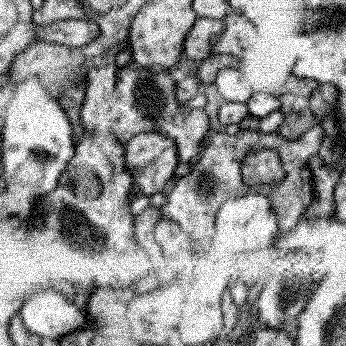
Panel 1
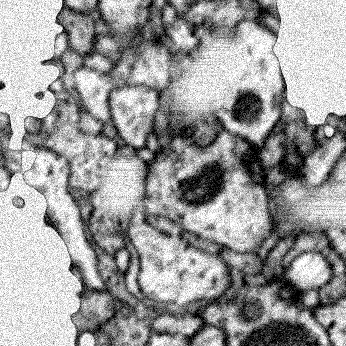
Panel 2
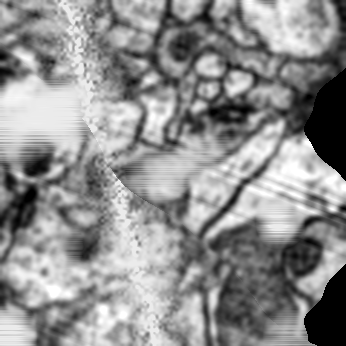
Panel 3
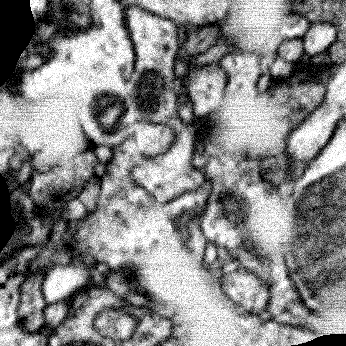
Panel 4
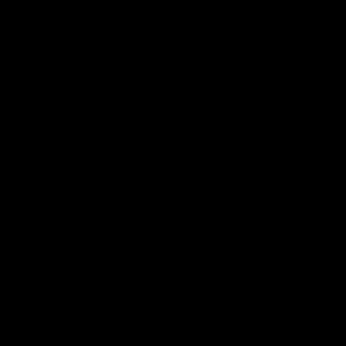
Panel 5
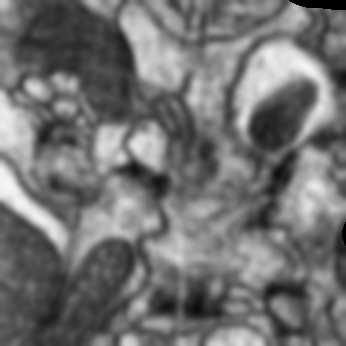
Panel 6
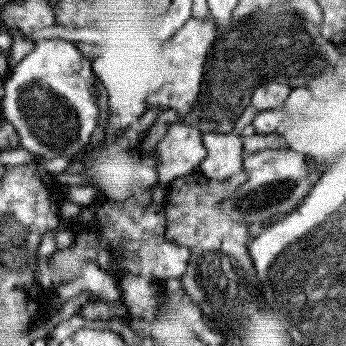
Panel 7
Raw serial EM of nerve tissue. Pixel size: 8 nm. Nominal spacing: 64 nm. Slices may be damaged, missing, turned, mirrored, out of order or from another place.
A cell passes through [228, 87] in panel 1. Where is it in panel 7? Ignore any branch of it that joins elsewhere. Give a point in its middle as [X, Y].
[270, 97]

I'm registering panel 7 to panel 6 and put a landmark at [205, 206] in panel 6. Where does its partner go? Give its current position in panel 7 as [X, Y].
[123, 212]

